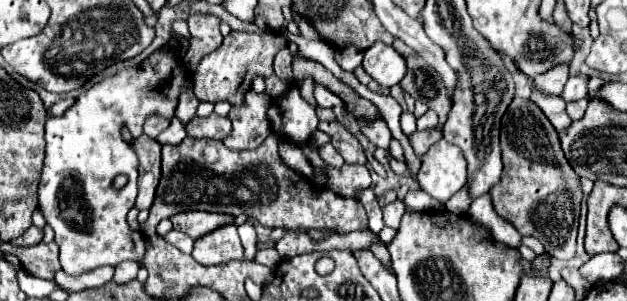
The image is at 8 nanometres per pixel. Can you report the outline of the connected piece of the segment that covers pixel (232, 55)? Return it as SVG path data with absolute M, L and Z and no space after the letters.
M230 32L228 36L224 36L222 46L218 46L214 52L206 54L196 72L194 72L194 94L198 100L202 102L220 102L226 100L232 106L242 104L244 94L250 90L252 86L252 78L256 74L268 78L274 74L272 68L272 60L278 54L280 48L286 46L286 40L280 34L250 34L250 32Z

